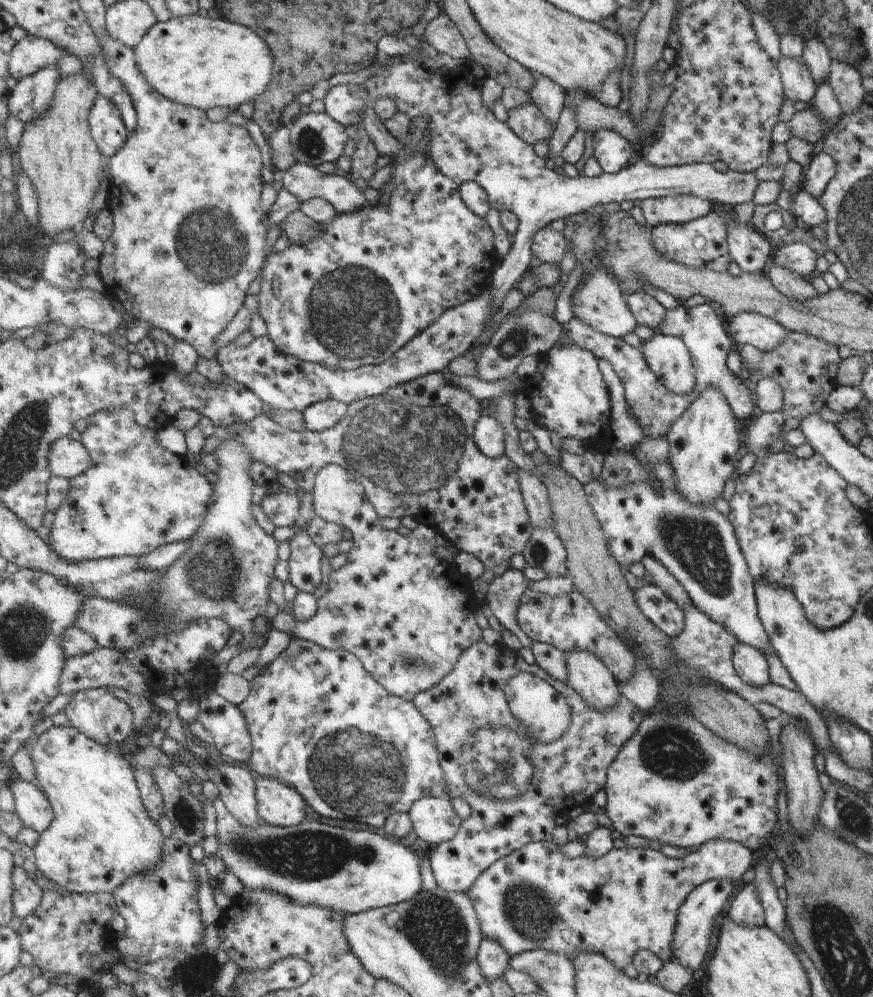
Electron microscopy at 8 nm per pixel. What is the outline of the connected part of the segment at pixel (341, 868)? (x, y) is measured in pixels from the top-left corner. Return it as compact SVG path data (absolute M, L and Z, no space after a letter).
M220 796L215 799L214 808L217 811L217 831L215 837L219 842L217 855L224 860L224 863L228 866L228 871L235 873L239 877L242 887L246 887L247 889L267 889L271 892L286 896L297 904L315 905L319 908L331 909L342 915L356 915L365 911L396 905L405 902L406 900L411 900L415 895L418 895L419 892L423 891L424 883L423 876L421 876L421 851L412 849L411 846L408 846L402 841L398 841L396 838L383 838L381 834L377 834L377 832L368 832L367 830L354 831L343 827L334 827L312 821L310 818L303 821L301 824L292 827L278 827L270 825L269 823L248 827L241 824L239 819L235 818L235 815L229 812L229 809Z

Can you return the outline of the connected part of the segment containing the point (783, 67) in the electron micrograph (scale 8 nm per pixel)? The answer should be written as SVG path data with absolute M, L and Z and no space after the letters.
M779 57L776 67L780 76L784 98L791 102L805 102L810 105L816 91L810 72L805 66L803 57Z

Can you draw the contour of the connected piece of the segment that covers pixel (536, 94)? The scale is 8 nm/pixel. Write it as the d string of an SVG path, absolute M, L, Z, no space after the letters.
M534 72L534 79L534 85L528 90L529 96L544 115L557 126L564 109L567 91L544 74Z

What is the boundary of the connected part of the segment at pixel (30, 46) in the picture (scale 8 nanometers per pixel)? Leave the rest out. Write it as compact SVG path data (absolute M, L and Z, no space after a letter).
M27 34L15 45L12 52L10 76L18 81L33 76L45 67L57 66L59 58L66 53L66 49L53 41Z

